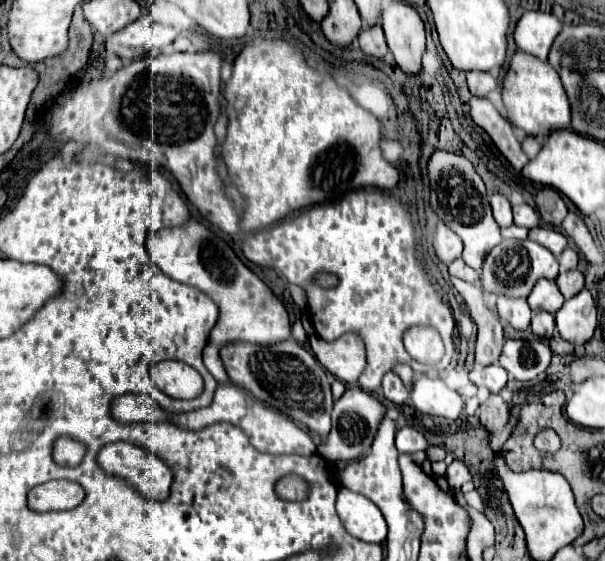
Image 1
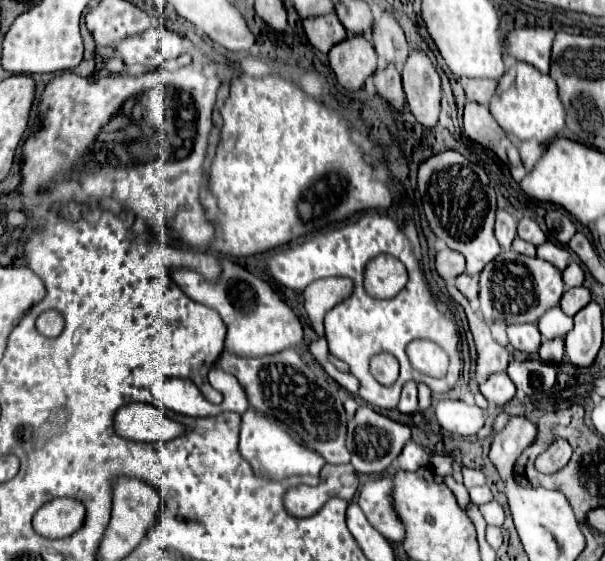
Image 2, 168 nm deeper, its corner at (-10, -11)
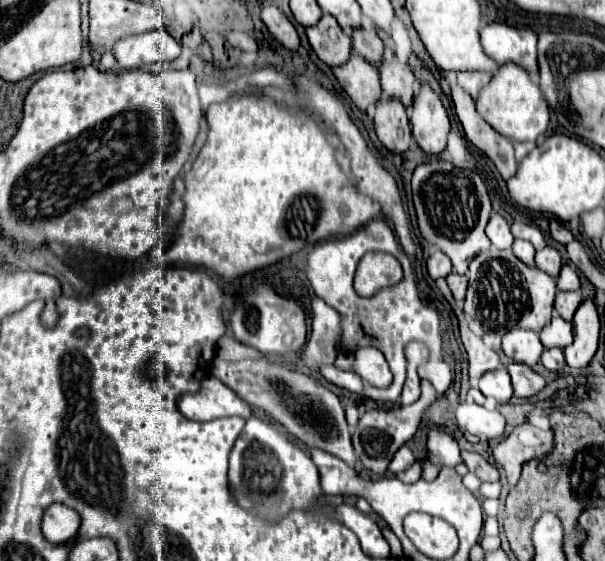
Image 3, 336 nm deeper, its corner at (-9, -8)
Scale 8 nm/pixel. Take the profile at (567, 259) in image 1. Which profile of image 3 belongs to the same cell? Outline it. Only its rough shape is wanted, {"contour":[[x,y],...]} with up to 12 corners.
{"contour":[[564,265],[556,279],[558,291],[578,291],[578,273]]}

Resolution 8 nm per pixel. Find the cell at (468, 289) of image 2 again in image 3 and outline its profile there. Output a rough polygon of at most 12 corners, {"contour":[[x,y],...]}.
{"contour":[[450,273],[446,283],[452,291],[456,303],[464,303],[466,277]]}

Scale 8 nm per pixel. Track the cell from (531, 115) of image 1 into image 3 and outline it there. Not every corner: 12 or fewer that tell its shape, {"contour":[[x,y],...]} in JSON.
{"contour":[[510,63],[476,97],[476,111],[510,141],[546,133],[550,107]]}

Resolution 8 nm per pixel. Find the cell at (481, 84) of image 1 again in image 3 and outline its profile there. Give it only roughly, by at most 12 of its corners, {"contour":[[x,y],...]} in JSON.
{"contour":[[484,71],[458,73],[458,85],[472,97],[490,81]]}

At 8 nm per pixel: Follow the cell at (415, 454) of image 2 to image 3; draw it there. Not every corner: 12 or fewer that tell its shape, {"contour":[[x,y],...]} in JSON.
{"contour":[[408,445],[400,447],[392,457],[390,473],[406,471],[414,465]]}

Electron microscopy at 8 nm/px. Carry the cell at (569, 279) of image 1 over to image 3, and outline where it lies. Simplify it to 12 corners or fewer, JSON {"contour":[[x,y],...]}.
{"contour":[[558,291],[554,309],[572,321],[582,303],[580,291]]}

